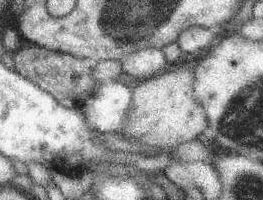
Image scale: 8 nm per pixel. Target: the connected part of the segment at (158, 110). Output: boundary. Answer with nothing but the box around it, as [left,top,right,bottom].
[119,63,208,147]

